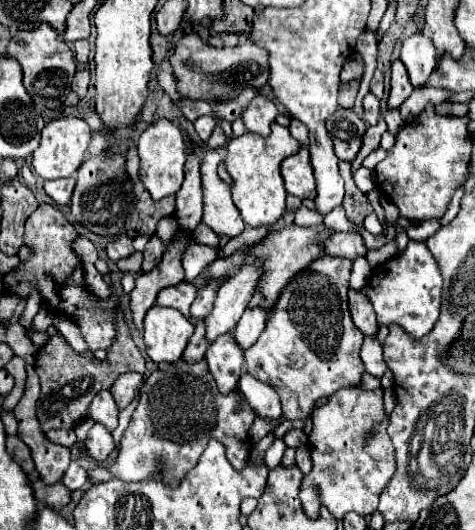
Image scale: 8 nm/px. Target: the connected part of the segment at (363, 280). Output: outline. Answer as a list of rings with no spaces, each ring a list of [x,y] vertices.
[[[359,257],[353,262],[350,287],[354,290],[364,287],[372,275],[372,268],[367,262],[366,257]]]

